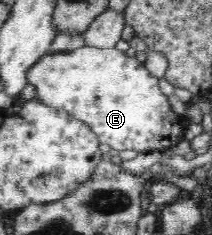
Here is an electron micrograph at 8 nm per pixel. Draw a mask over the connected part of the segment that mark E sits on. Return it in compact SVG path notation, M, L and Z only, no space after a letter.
M82 46L73 50L44 52L23 73L25 82L36 93L36 98L49 106L67 111L72 117L87 123L98 136L100 144L108 144L118 151L135 150L138 153L150 150L169 150L181 139L181 127L186 119L174 112L168 99L162 95L159 78L144 69L134 57L117 48Z

